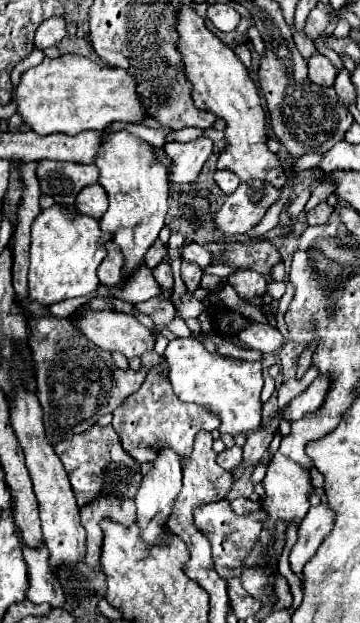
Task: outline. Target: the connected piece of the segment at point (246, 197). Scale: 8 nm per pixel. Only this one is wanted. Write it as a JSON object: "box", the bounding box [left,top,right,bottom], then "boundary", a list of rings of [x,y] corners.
{"box":[213,184,279,236],"boundary":[[[241,184],[231,196],[227,196],[221,210],[213,216],[215,228],[225,236],[245,234],[263,218],[267,208],[279,200],[279,190],[273,186],[265,188],[263,196],[265,198],[259,204],[253,204],[251,190],[247,184]]]}

